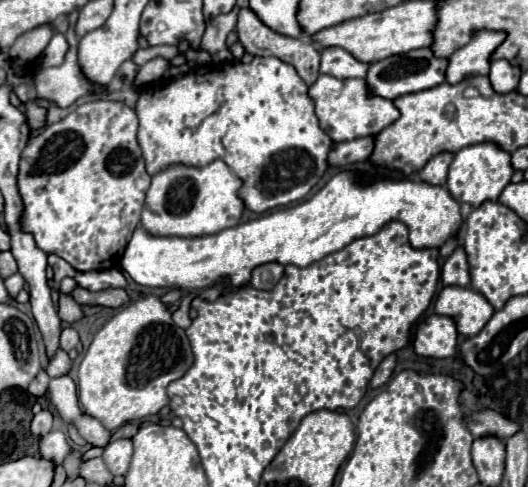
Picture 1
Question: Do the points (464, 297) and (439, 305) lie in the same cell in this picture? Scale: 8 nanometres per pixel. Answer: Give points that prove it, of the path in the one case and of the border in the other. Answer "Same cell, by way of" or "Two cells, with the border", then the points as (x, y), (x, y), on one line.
Same cell, by way of (454, 295)

